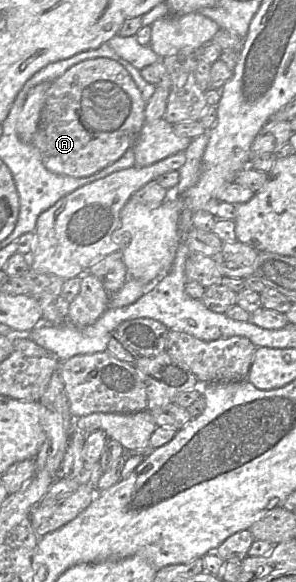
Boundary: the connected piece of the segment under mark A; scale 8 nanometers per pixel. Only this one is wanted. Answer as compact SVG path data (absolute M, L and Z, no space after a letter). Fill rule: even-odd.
M105 57L88 59L74 65L51 83L32 144L40 151L48 171L75 178L89 177L133 147L145 123L145 107L141 91L120 63Z

